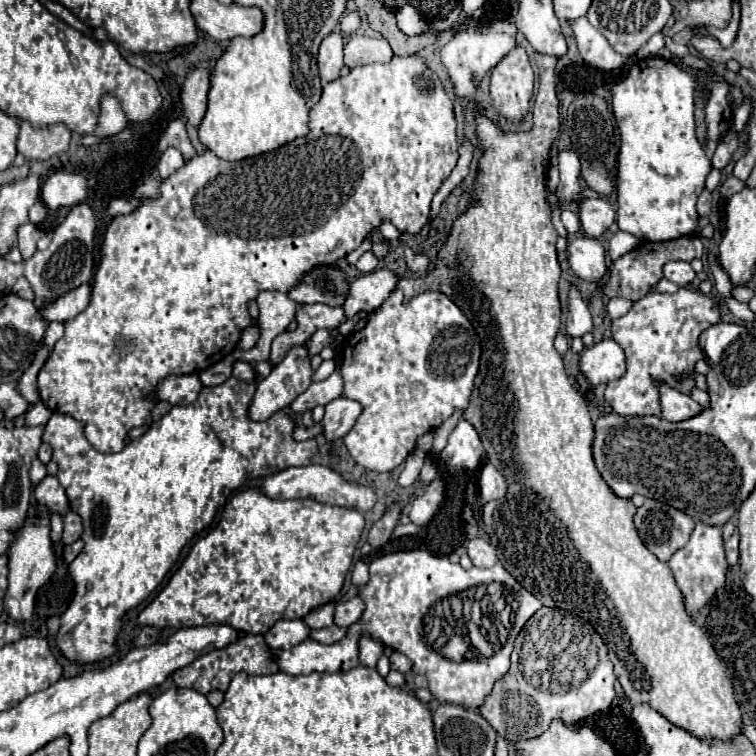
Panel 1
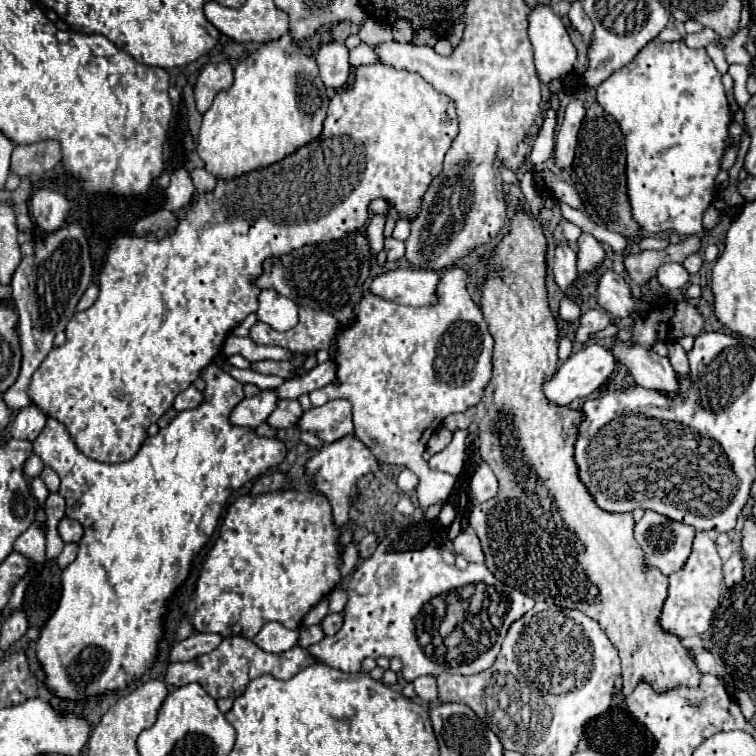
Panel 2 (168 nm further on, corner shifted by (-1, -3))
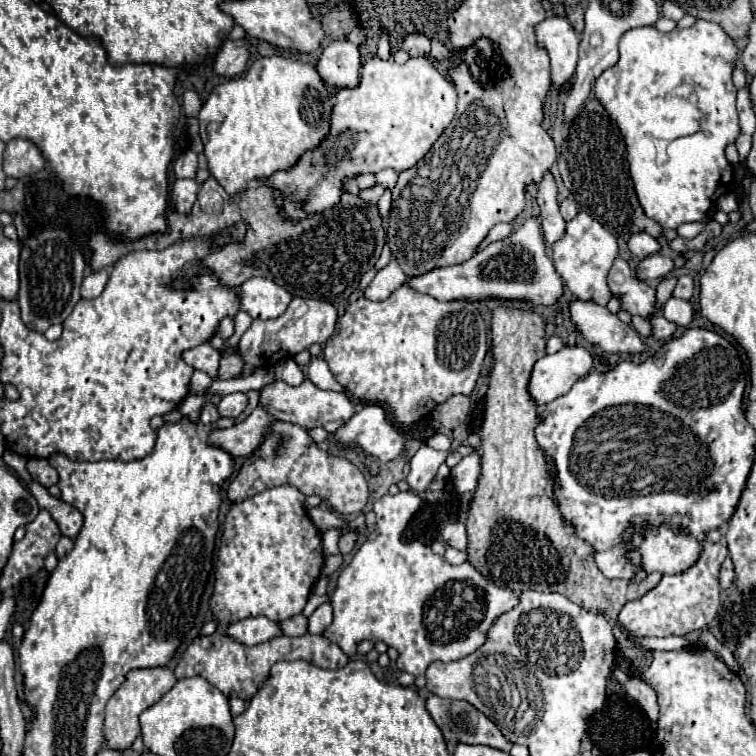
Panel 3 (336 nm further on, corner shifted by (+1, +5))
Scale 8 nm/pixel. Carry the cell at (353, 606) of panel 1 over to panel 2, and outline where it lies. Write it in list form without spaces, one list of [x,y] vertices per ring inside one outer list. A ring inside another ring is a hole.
[[[339,612],[339,614],[329,614],[329,616],[323,620],[323,624],[321,624],[321,628],[323,628],[323,632],[325,632],[327,636],[337,634],[341,626],[343,626],[343,614],[341,614],[341,612]]]

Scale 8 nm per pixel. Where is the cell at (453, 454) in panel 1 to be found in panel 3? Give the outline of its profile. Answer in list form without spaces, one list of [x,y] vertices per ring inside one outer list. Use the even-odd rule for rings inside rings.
[[[421,446],[409,460],[411,472],[407,484],[411,490],[395,496],[385,494],[373,504],[377,530],[367,536],[353,560],[341,570],[337,586],[329,596],[333,622],[323,636],[337,642],[347,656],[357,652],[357,642],[361,640],[381,640],[399,652],[401,672],[421,676],[435,660],[453,662],[477,650],[485,642],[489,626],[497,616],[519,602],[519,594],[493,586],[469,566],[469,562],[453,566],[437,554],[409,554],[401,542],[407,522],[423,504],[421,494],[435,478],[447,454],[449,452],[437,452],[431,446]]]

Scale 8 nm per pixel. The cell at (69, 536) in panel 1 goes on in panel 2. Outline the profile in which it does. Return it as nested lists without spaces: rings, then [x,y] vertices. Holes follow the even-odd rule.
[[[65,516],[59,522],[59,534],[61,534],[63,542],[79,542],[83,538],[83,526],[77,520],[71,520]]]

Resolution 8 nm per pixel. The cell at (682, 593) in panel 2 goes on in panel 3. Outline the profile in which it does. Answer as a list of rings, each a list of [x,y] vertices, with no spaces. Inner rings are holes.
[[[703,542],[703,552],[695,566],[677,574],[663,576],[661,582],[643,598],[627,602],[619,612],[619,624],[637,636],[685,636],[705,628],[717,614],[720,606],[720,585],[717,582],[721,564],[729,550],[723,544]]]

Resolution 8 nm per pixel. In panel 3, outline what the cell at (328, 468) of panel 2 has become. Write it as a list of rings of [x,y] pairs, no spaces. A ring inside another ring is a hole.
[[[365,404],[345,426],[341,426],[341,430],[335,432],[335,438],[345,448],[355,442],[381,462],[397,458],[405,446],[405,434],[381,404]]]

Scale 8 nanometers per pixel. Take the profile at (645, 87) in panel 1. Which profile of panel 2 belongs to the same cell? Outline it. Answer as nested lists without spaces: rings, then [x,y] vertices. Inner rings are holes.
[[[657,38],[653,42],[649,42],[637,56],[631,64],[623,66],[621,70],[613,72],[599,88],[597,88],[597,102],[603,106],[603,110],[607,110],[607,114],[611,114],[623,134],[625,134],[625,152],[627,152],[627,196],[629,196],[629,204],[631,204],[631,214],[633,214],[633,220],[639,224],[641,232],[643,234],[661,234],[661,232],[677,232],[681,236],[691,236],[691,234],[699,234],[703,232],[703,210],[713,202],[715,198],[715,176],[719,174],[719,158],[725,150],[725,138],[727,138],[727,130],[729,130],[729,124],[733,122],[731,118],[731,110],[729,110],[729,102],[727,102],[727,96],[725,96],[725,90],[723,90],[723,84],[721,84],[721,72],[715,68],[715,64],[711,62],[711,58],[705,54],[705,48],[701,50],[691,50],[685,46],[683,40],[679,42],[659,42]]]

